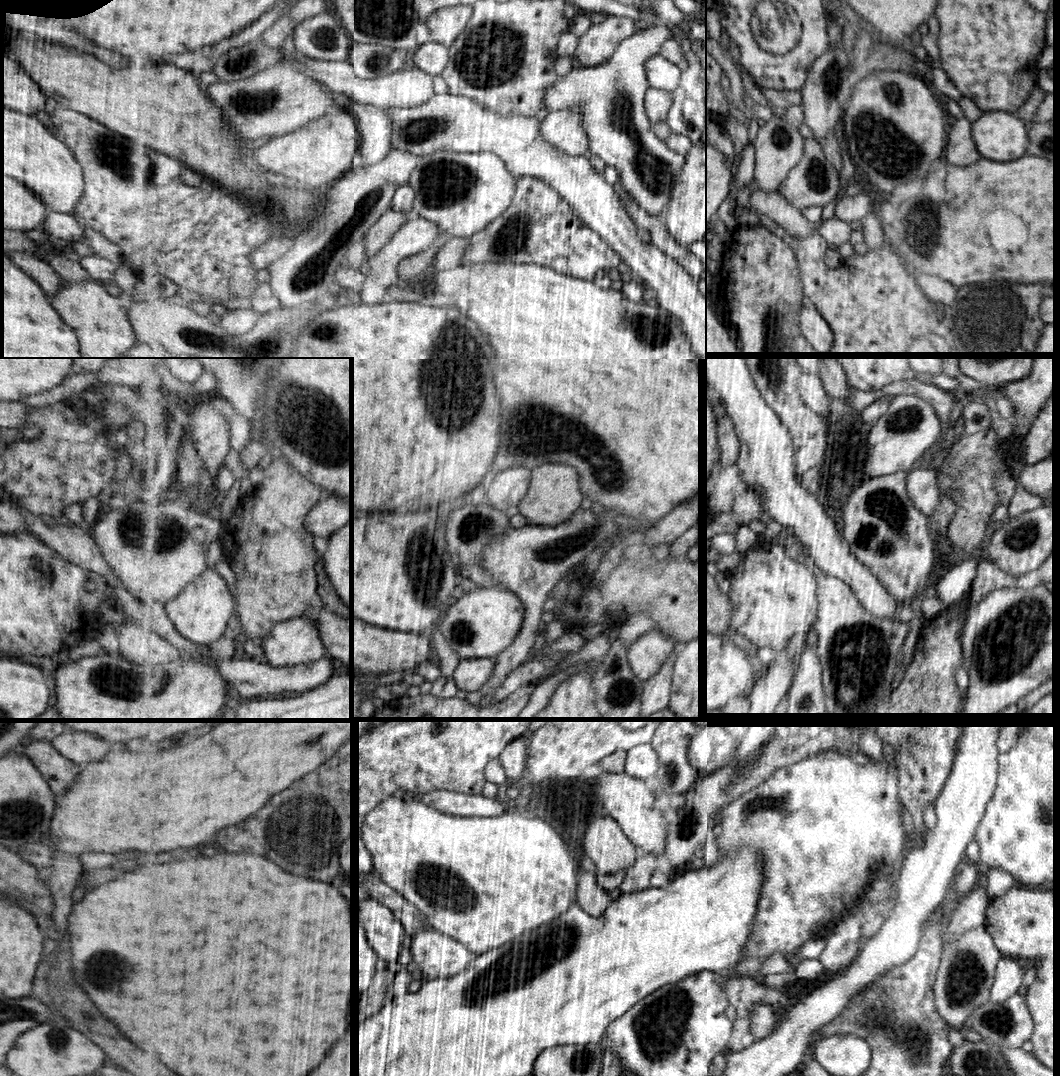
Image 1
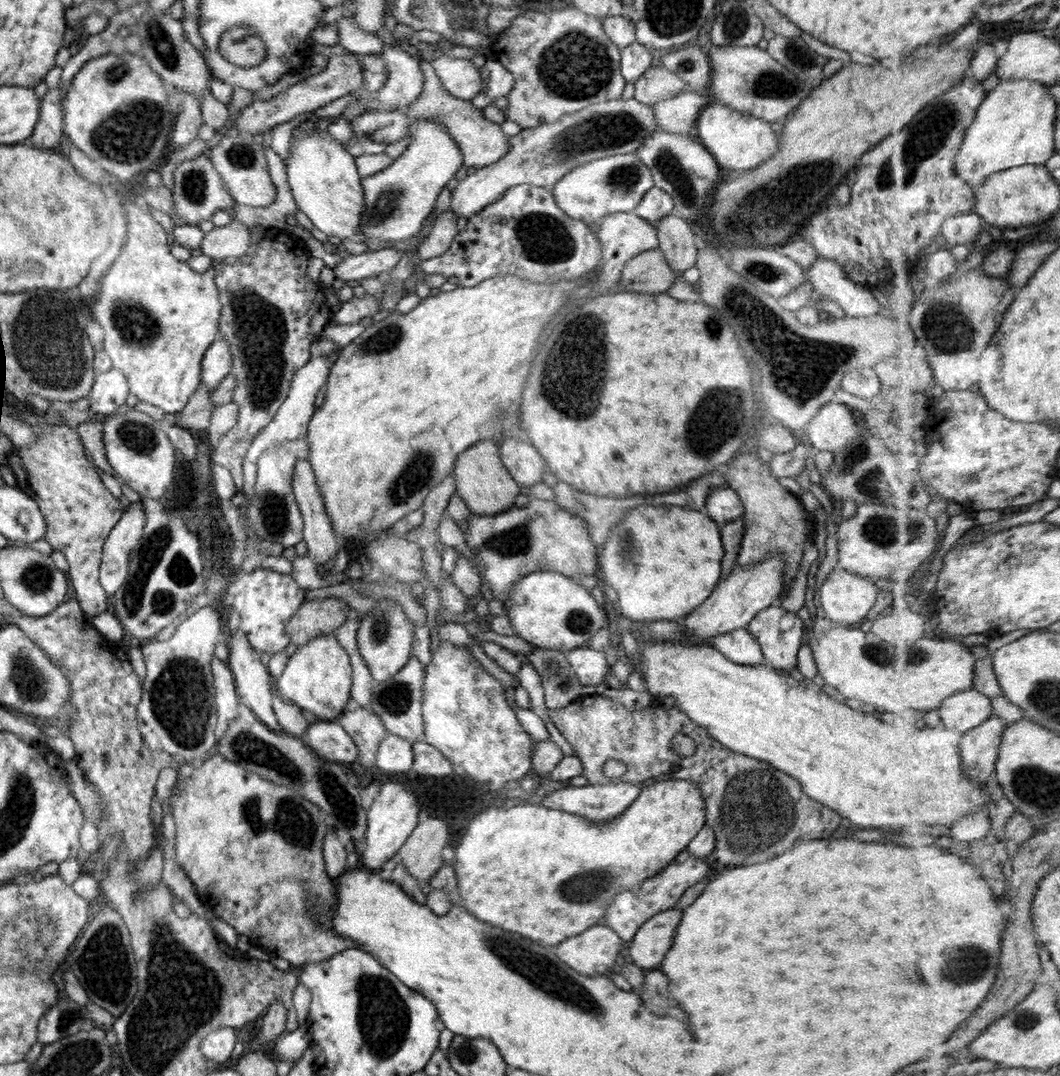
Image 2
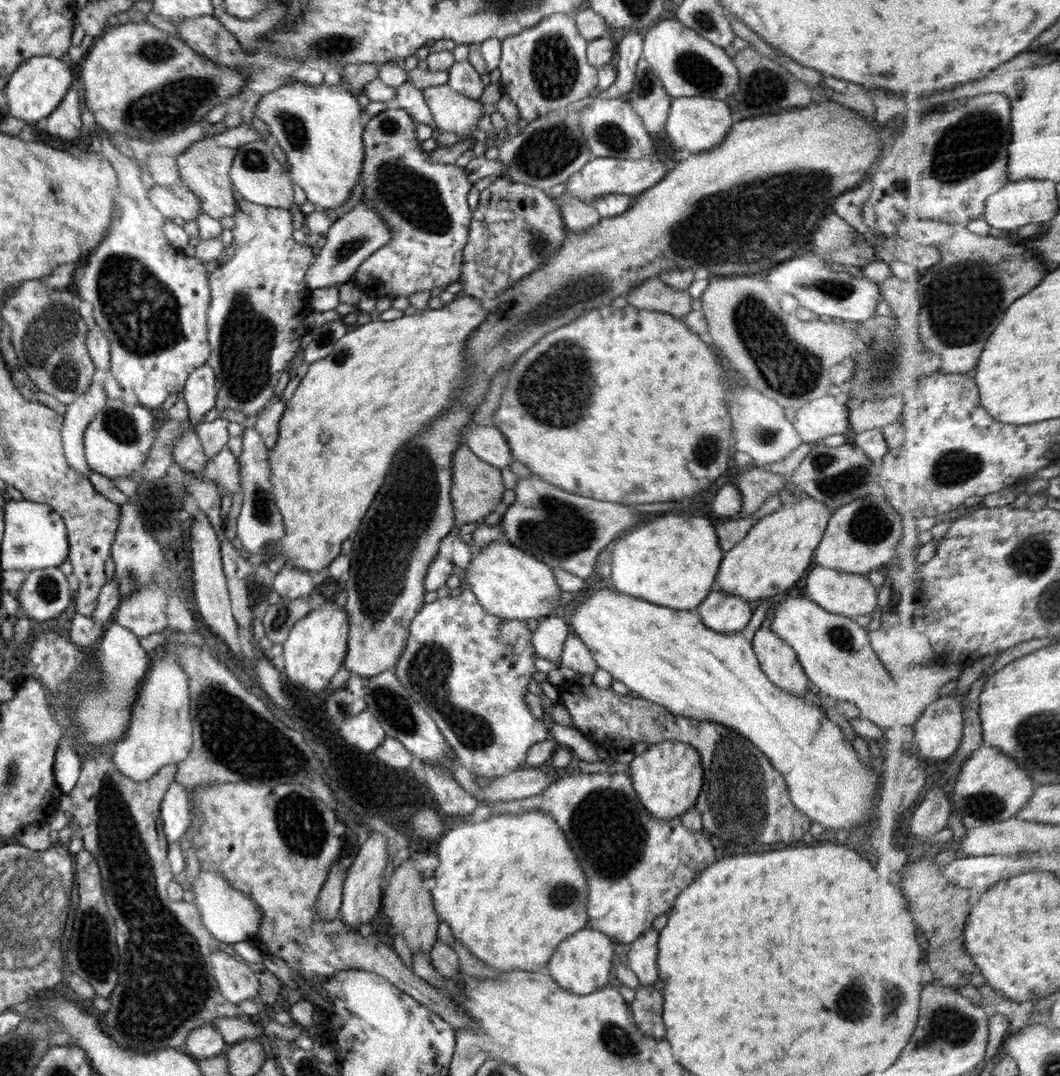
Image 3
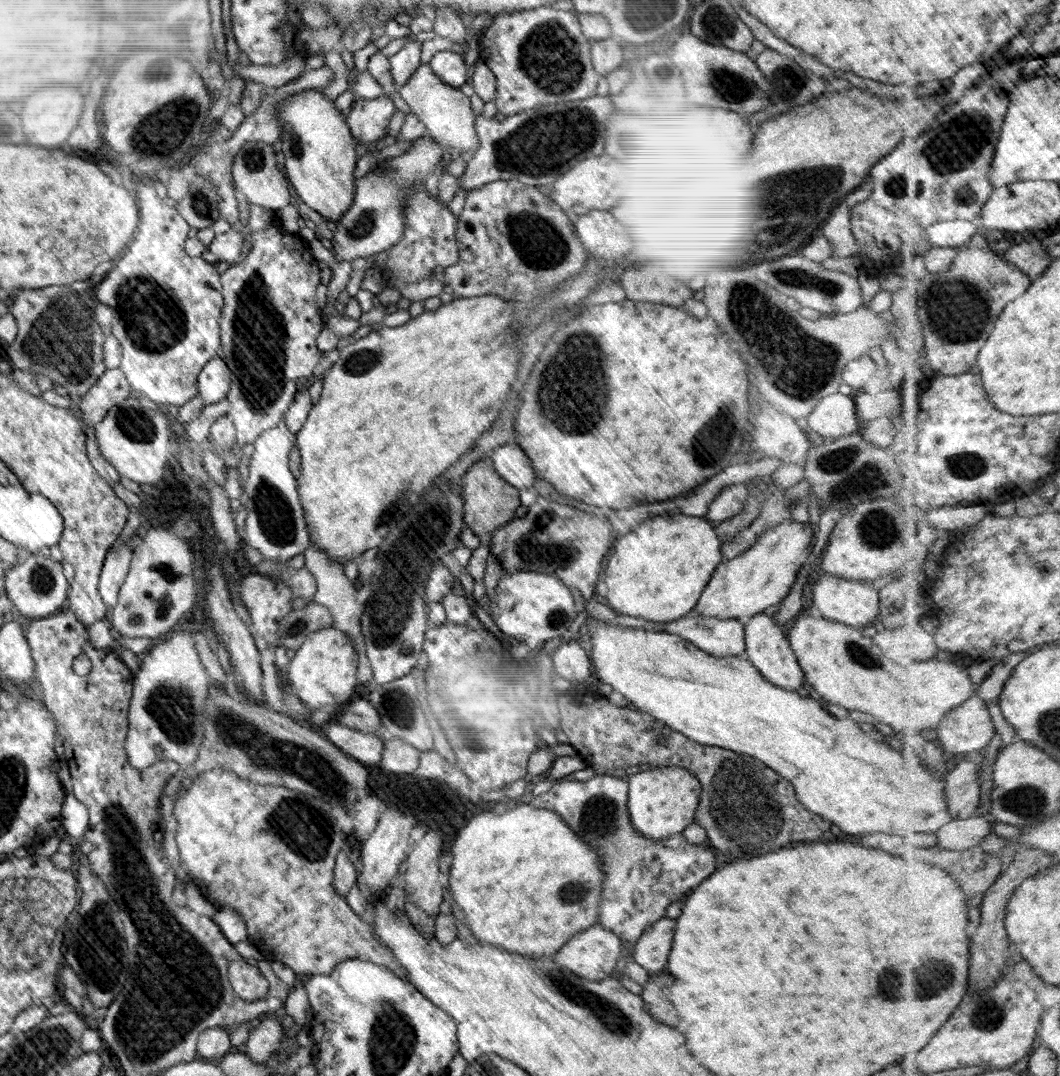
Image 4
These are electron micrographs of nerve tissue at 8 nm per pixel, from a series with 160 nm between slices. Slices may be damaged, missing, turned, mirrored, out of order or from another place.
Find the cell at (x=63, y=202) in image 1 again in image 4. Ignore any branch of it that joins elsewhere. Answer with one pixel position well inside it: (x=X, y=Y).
(x=1044, y=140)

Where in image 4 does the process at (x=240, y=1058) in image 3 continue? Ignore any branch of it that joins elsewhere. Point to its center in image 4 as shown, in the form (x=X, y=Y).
(x=264, y=1039)

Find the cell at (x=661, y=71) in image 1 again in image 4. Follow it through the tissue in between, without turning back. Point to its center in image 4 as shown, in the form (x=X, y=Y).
(x=403, y=64)

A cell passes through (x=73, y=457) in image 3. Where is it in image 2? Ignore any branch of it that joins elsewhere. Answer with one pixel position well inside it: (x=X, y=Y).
(x=110, y=394)

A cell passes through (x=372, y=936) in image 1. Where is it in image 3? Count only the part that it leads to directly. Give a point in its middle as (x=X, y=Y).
(x=642, y=958)

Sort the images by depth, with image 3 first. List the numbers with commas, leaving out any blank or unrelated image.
3, 4, 2, 1

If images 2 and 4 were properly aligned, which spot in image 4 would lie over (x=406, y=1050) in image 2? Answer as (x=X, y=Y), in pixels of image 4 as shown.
(x=415, y=1065)

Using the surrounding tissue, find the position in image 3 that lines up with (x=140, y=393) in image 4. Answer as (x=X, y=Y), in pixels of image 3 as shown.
(x=134, y=397)

